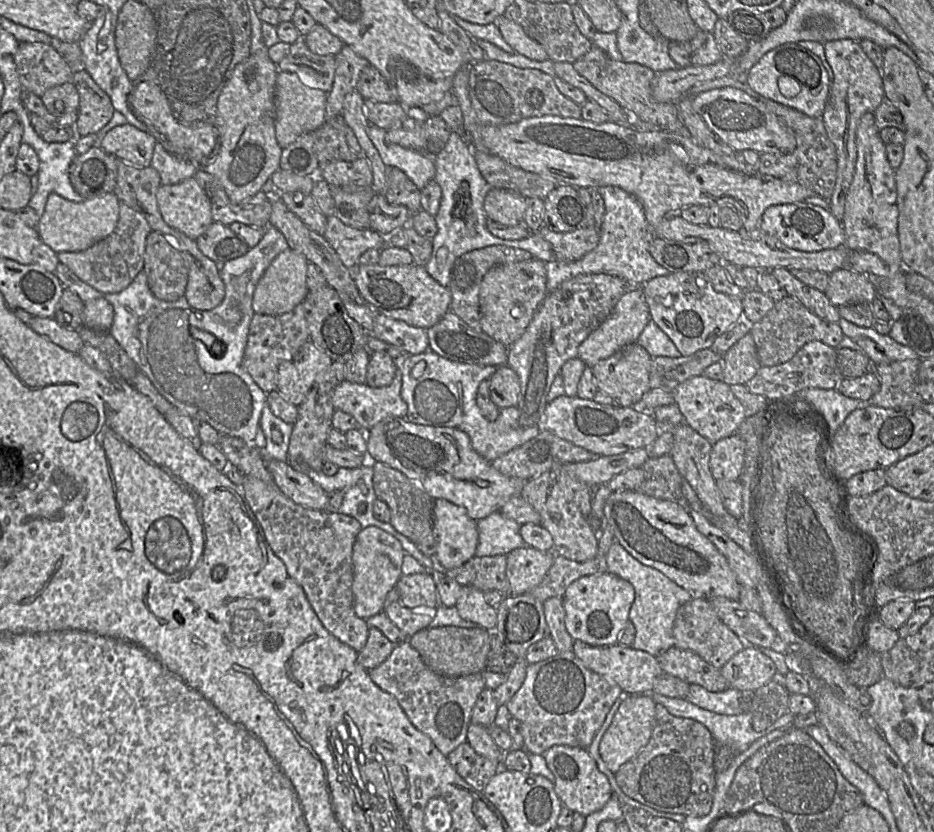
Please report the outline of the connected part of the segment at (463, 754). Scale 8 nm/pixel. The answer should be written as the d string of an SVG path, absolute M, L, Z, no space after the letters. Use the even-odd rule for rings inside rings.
M462 743L447 755L456 772L474 789L483 792L490 779L503 768L503 760L495 761L477 754L467 743Z

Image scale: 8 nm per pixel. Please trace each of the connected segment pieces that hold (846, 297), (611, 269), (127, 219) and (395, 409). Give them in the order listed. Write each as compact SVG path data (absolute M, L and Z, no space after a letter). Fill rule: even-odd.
M837 269L829 275L825 294L837 307L870 304L877 297L875 287L865 275L848 269Z
M617 186L597 188L604 200L605 215L600 229L600 239L597 246L573 262L552 260L546 266L546 291L555 291L563 282L579 275L607 274L624 280L630 288L639 288L657 276L670 273L657 263L649 252L651 232L647 226L641 203L631 194Z
M120 202L119 218L113 232L91 247L77 252L61 252L57 254L59 262L65 264L80 280L103 293L118 293L124 290L143 269L146 238L151 232L147 220L131 207Z
M399 369L391 384L372 388L344 380L334 390L332 404L335 410L352 415L359 429L368 432L387 417L405 418L407 404L401 398L402 375Z

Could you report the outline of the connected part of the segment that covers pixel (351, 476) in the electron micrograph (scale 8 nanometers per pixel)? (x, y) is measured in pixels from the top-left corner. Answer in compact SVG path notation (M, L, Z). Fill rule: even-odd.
M362 465L352 469L339 468L337 473L332 476L314 470L307 471L306 475L328 494L349 491L349 488L354 485L357 485L362 493L368 493L368 488L364 484L363 469L367 469L367 466Z

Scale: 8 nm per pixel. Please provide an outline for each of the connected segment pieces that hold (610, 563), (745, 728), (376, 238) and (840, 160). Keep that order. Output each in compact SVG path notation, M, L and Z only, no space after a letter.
M616 541L607 552L606 571L627 580L635 590L635 599L629 611L629 621L636 631L631 647L657 657L675 646L673 635L675 616L679 608L693 598L693 594L678 586L660 571L640 563Z
M644 693L649 694L655 703L663 705L669 713L676 717L690 718L703 724L712 734L716 743L716 754L714 759L714 766L716 774L721 770L725 770L729 767L732 760L745 751L753 742L757 739L765 736L766 734L778 729L778 728L794 728L793 720L796 715L788 712L780 717L774 724L767 727L765 730L757 731L753 727L752 717L750 710L743 711L739 715L722 715L714 713L705 709L702 709L686 699L682 698L670 698L662 694L657 693Z
M334 215L327 216L327 227L323 236L348 268L359 264L360 256L368 249L383 249L387 246L386 237L377 231L348 226Z
M852 39L832 40L825 42L824 46L826 60L833 70L834 78L821 118L828 137L835 146L837 155L837 177L829 203L831 213L842 223L848 190L858 158L858 124L865 113L876 111L885 100L885 92L881 70L868 58L858 41Z

